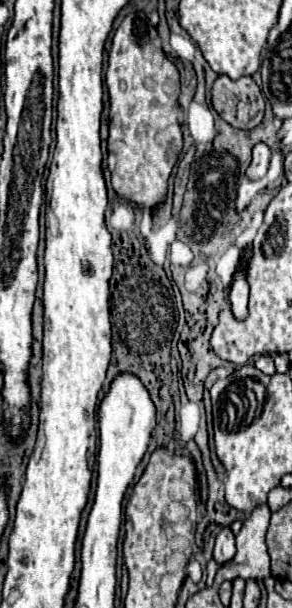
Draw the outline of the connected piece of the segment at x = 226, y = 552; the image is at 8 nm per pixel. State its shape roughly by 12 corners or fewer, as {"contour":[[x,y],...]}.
{"contour":[[223,527],[215,539],[213,557],[219,565],[235,553],[235,535]]}

